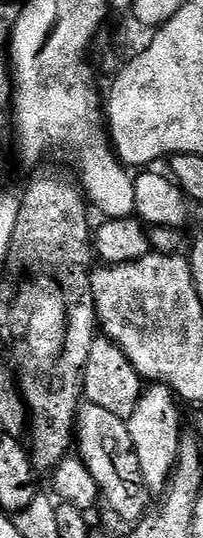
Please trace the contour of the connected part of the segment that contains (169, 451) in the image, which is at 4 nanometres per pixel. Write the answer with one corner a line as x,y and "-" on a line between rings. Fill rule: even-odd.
153,383
142,392
141,398
135,403
135,411
131,411
127,418
131,443
135,447
135,455
139,455
141,481
150,494
164,494
177,463
177,452
183,436
177,405
179,401
172,389

